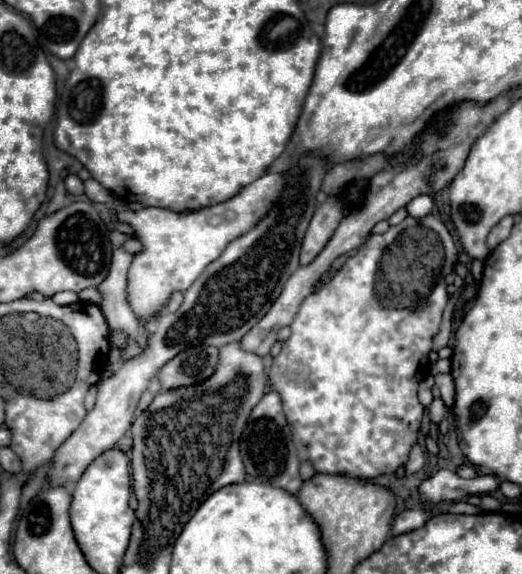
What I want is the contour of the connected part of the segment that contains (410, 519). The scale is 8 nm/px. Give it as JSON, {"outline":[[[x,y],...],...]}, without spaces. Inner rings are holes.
{"outline":[[[403,511],[401,515],[395,517],[393,525],[391,525],[391,531],[393,535],[403,535],[403,533],[409,533],[417,527],[421,527],[431,515],[427,511]]]}

